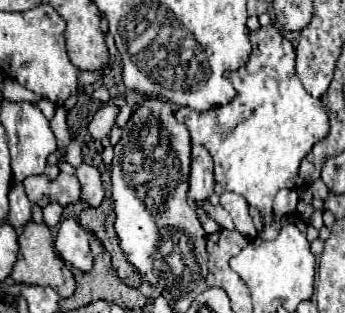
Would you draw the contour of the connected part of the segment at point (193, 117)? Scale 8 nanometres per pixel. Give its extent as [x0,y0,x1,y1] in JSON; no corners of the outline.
[177,24,329,224]

